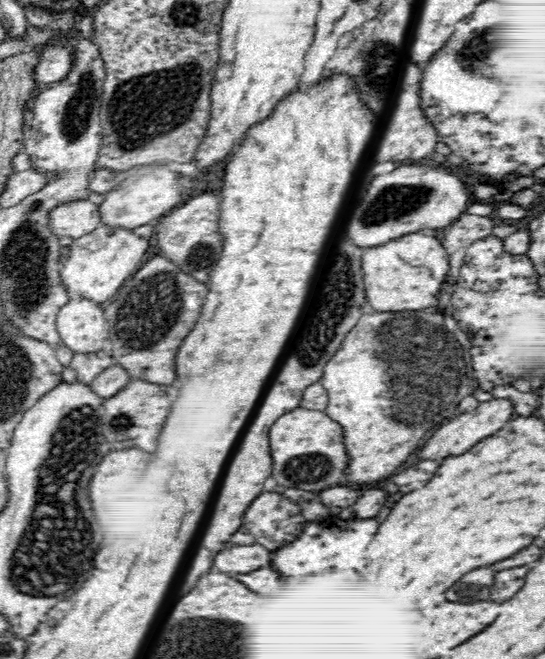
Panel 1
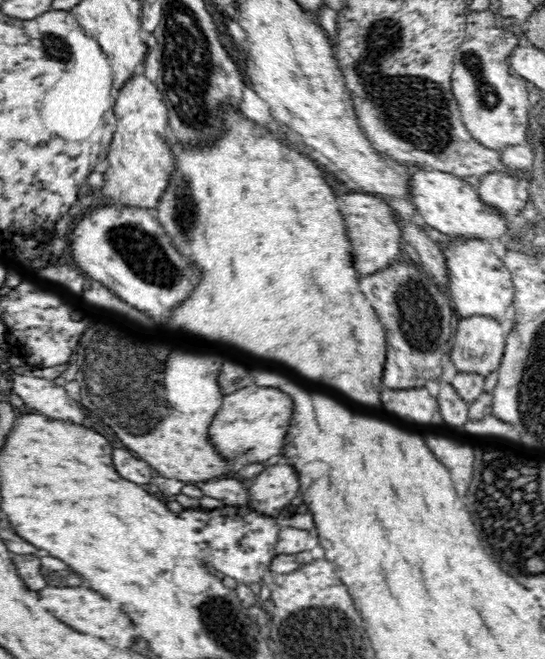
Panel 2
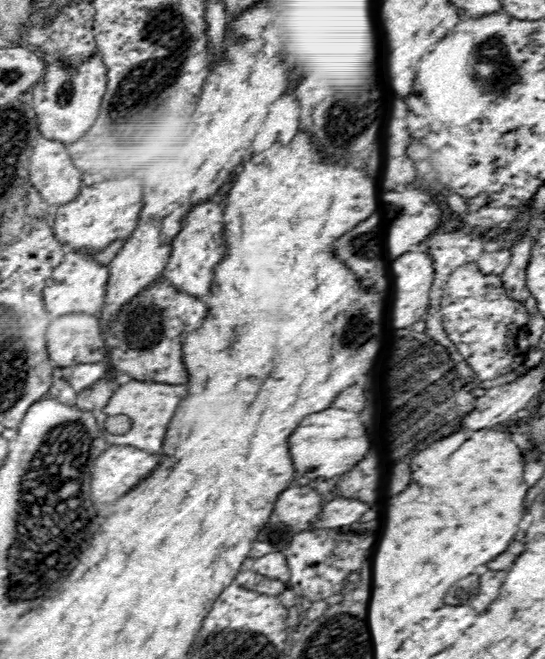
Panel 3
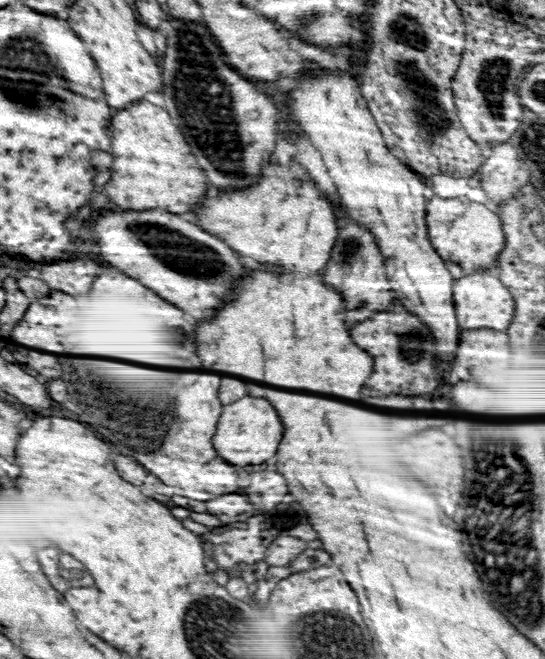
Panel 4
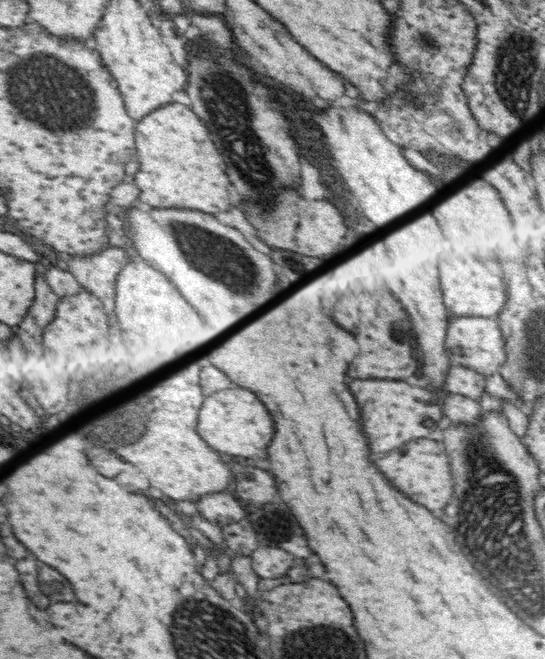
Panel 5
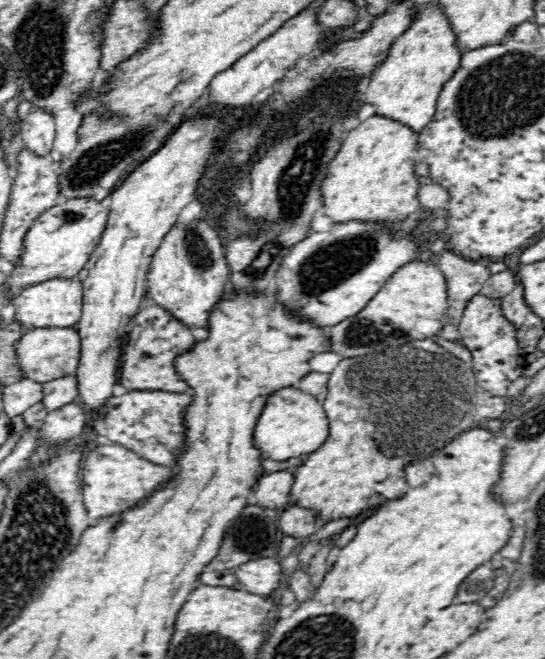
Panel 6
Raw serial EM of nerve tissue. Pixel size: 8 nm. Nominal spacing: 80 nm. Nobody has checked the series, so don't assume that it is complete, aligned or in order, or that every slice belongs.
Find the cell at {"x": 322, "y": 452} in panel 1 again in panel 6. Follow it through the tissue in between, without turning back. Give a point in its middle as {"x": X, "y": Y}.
{"x": 294, "y": 424}

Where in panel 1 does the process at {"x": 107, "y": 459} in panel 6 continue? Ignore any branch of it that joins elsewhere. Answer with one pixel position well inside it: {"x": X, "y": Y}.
{"x": 119, "y": 471}

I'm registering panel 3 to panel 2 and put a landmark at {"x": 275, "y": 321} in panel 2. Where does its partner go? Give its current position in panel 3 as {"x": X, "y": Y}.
{"x": 286, "y": 312}

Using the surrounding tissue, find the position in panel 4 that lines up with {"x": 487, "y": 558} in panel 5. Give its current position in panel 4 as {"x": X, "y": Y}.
{"x": 493, "y": 570}

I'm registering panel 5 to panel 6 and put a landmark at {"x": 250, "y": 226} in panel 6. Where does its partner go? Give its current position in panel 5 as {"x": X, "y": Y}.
{"x": 308, "y": 232}

